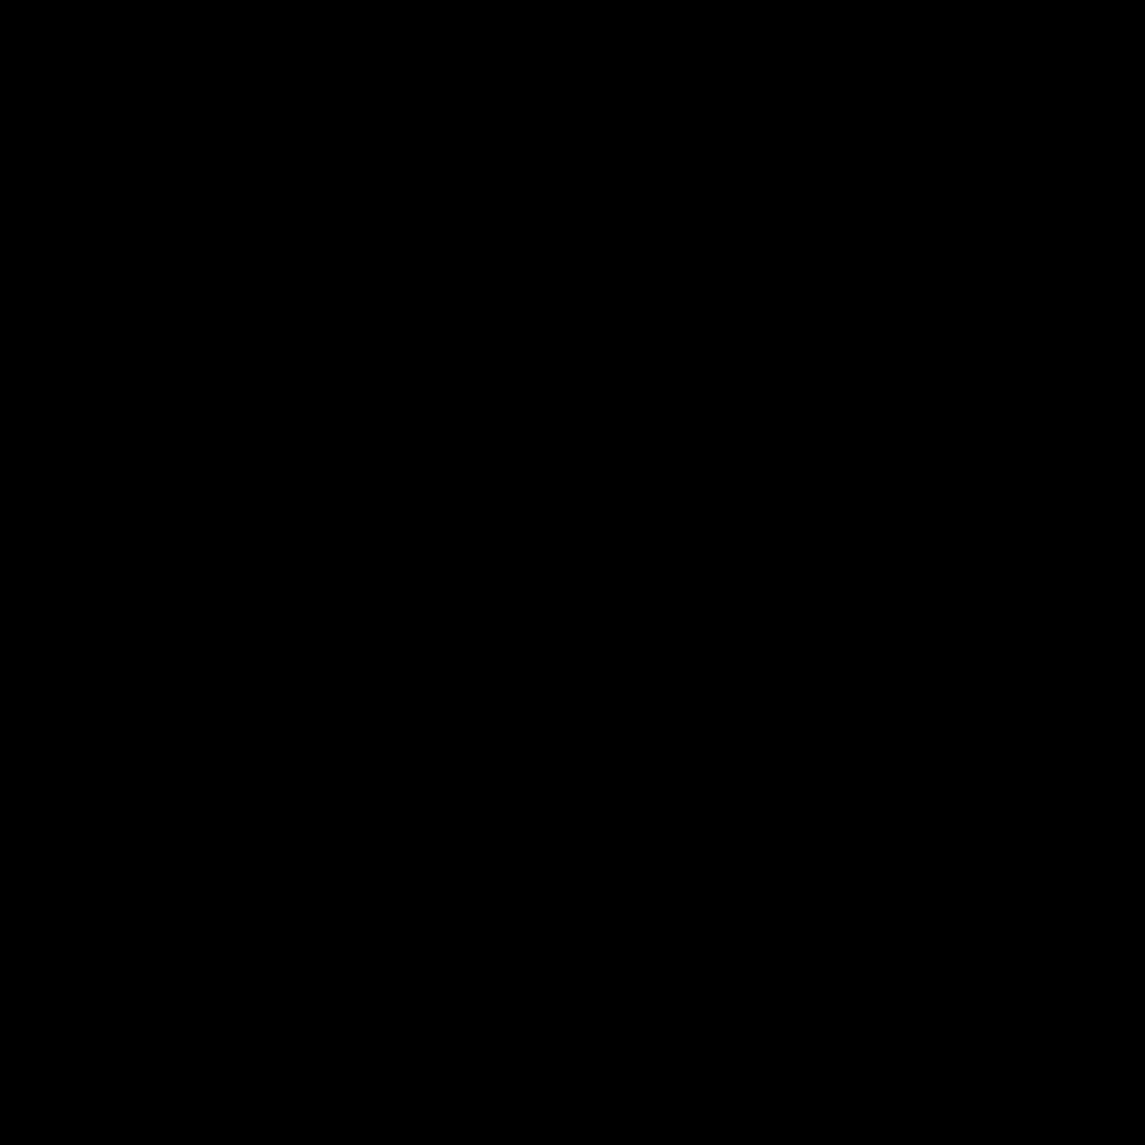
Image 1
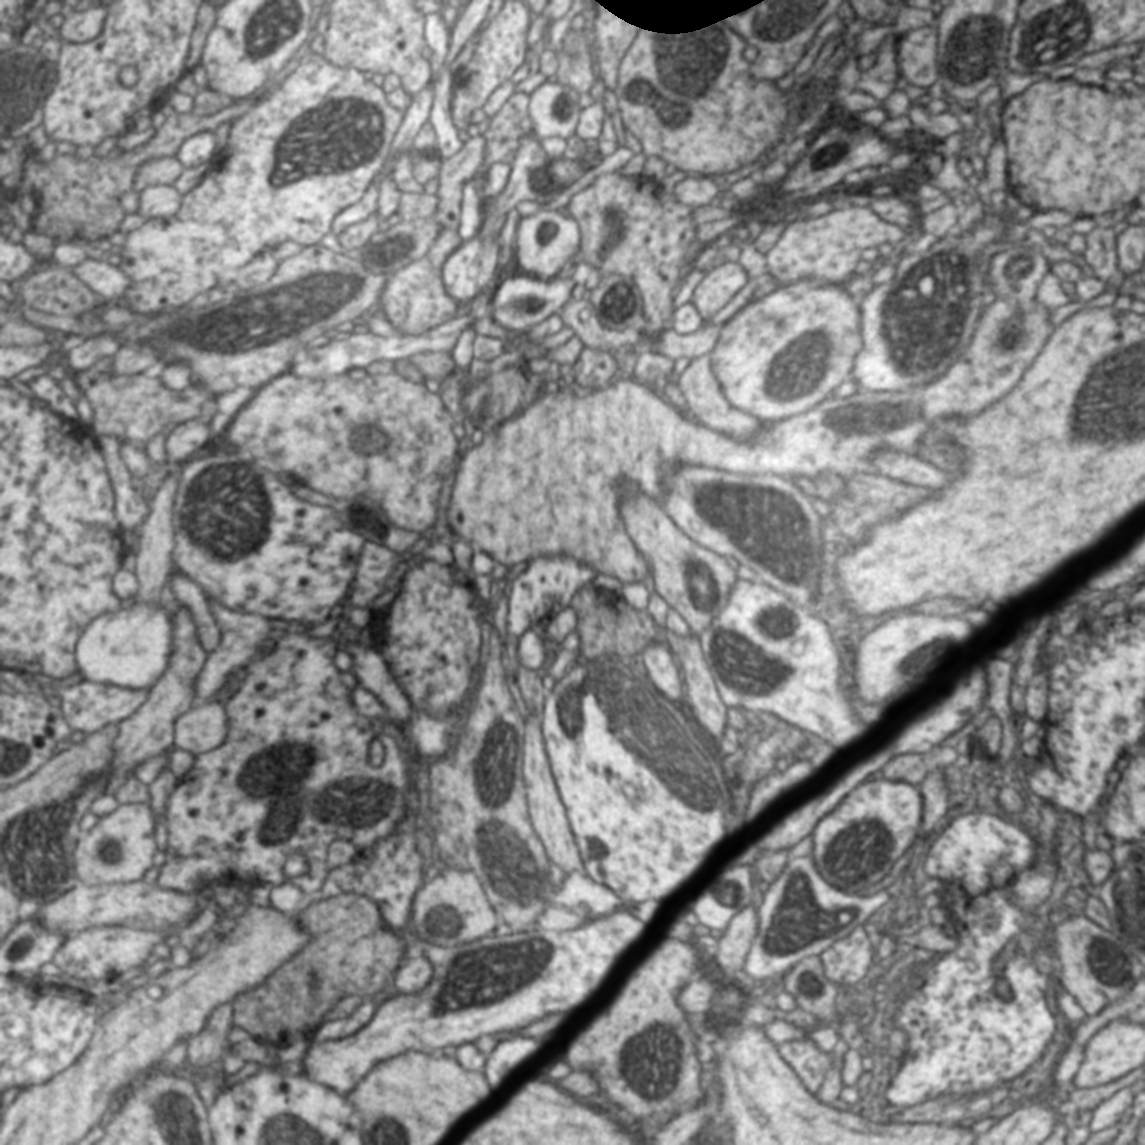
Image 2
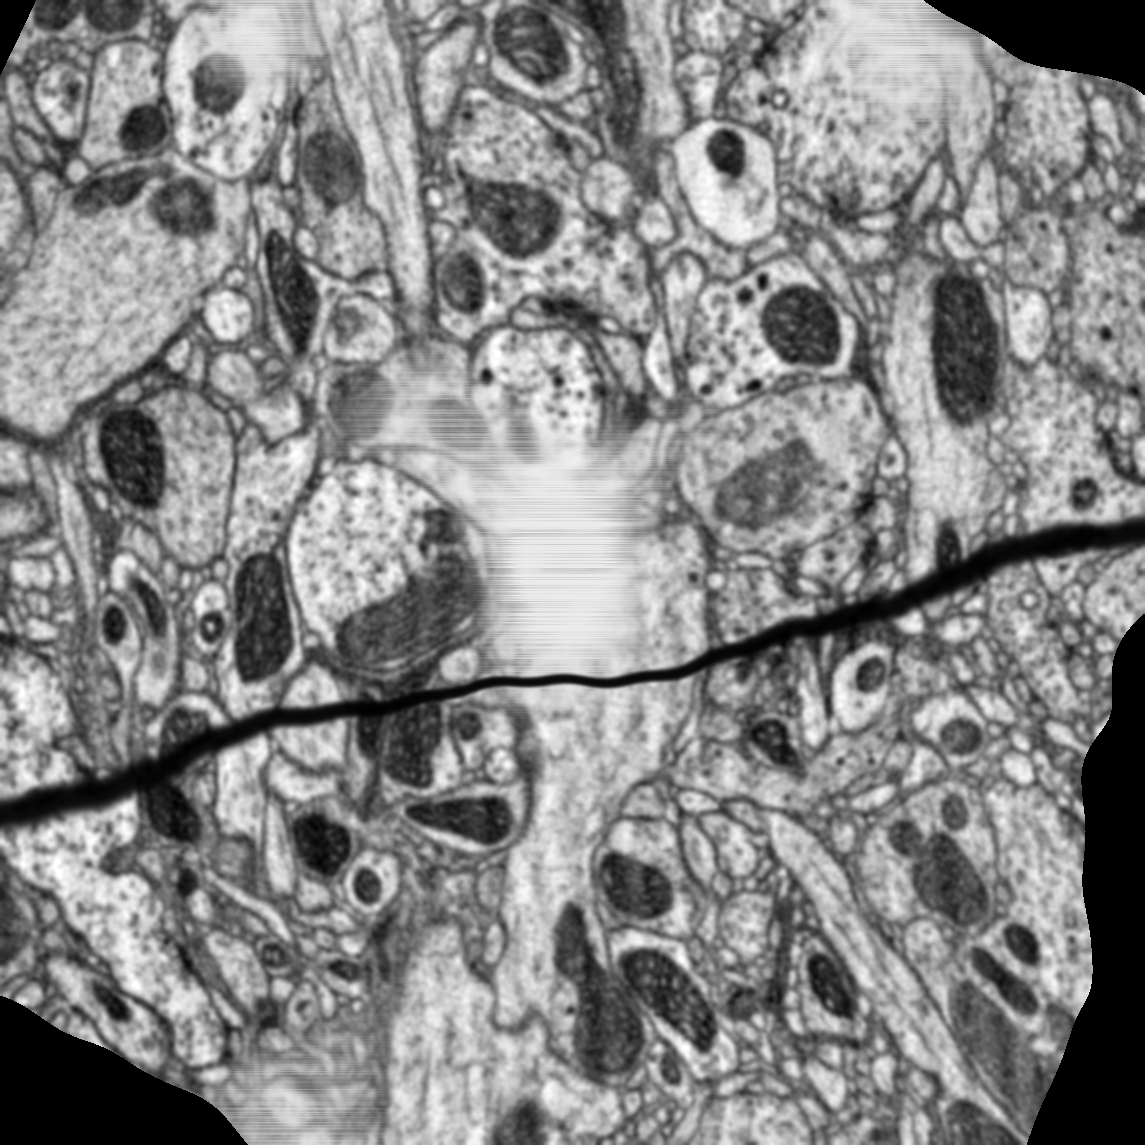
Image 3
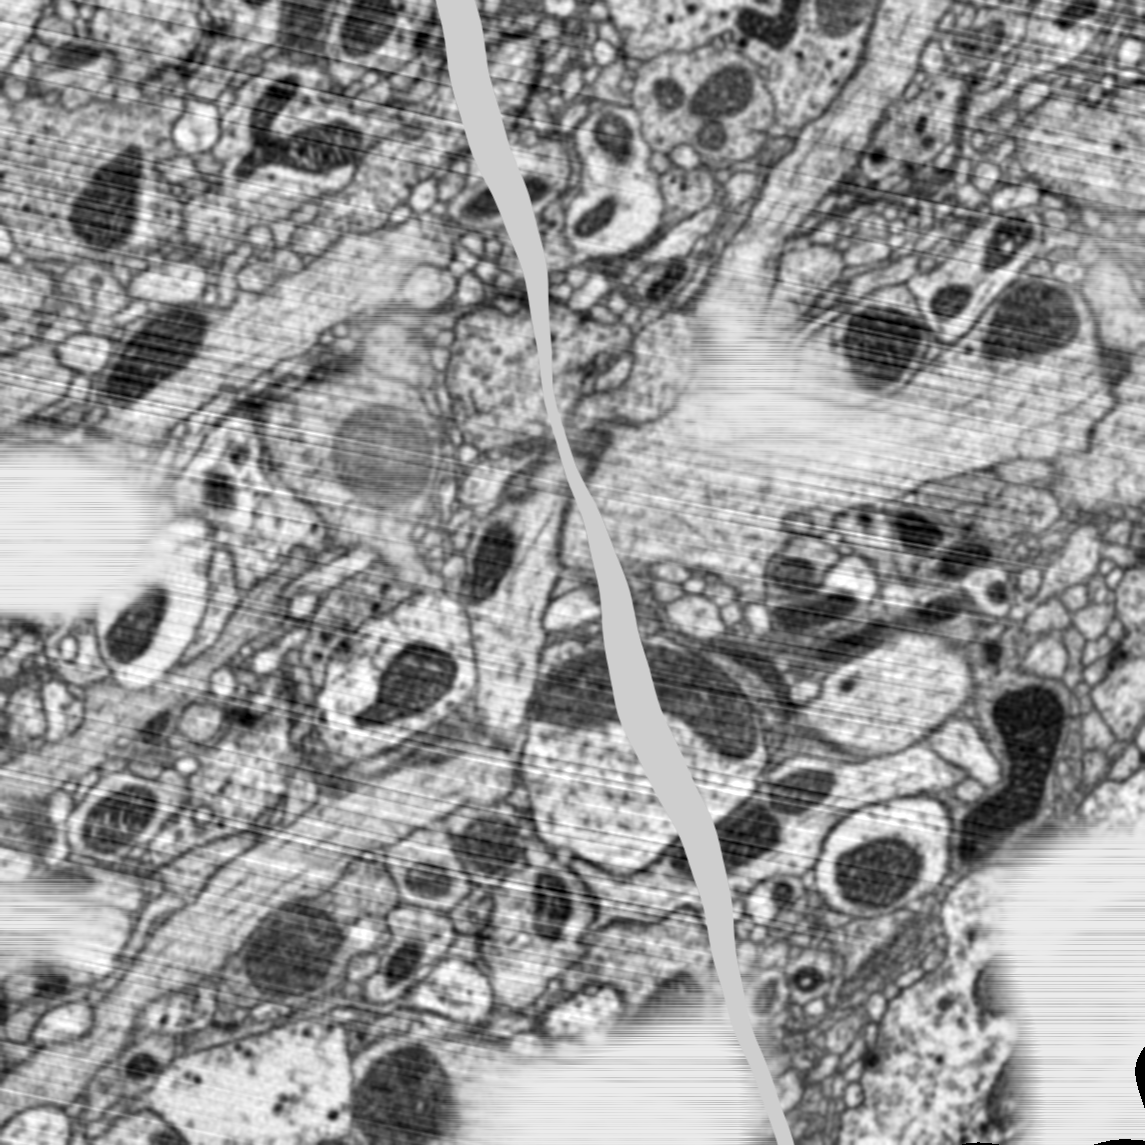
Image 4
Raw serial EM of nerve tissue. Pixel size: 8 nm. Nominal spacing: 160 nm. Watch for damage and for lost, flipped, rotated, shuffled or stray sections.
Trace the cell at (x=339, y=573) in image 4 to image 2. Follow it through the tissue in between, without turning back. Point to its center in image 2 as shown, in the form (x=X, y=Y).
(x=246, y=632)

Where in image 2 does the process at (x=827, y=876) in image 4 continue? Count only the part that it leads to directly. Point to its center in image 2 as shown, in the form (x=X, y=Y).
(x=854, y=844)

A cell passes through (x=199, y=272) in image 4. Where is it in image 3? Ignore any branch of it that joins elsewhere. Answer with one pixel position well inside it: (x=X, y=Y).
(x=1028, y=327)

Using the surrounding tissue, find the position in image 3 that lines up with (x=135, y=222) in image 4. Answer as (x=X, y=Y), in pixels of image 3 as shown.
(x=1090, y=355)

